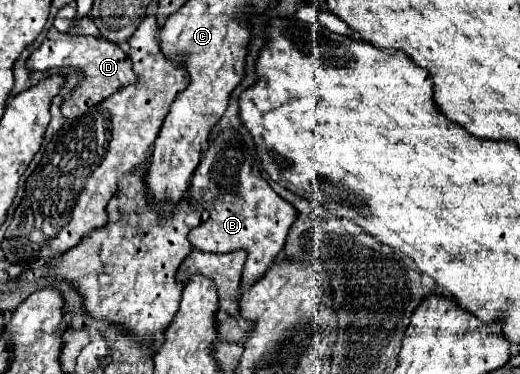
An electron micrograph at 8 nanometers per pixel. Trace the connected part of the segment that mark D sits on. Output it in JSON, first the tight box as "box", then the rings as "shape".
{"box":[27,28,139,120],"shape":[[[51,28],[41,44],[39,50],[33,52],[33,56],[29,58],[27,66],[31,70],[49,70],[49,68],[63,68],[63,66],[75,66],[81,68],[85,72],[85,80],[75,88],[71,100],[65,100],[61,106],[61,112],[65,118],[73,120],[83,116],[91,106],[103,102],[105,98],[109,98],[113,92],[119,92],[121,88],[135,84],[139,78],[133,72],[133,62],[129,60],[129,56],[113,42],[103,40],[103,38],[93,38],[93,36],[71,36],[71,34],[63,34],[57,32],[55,28]]]}

